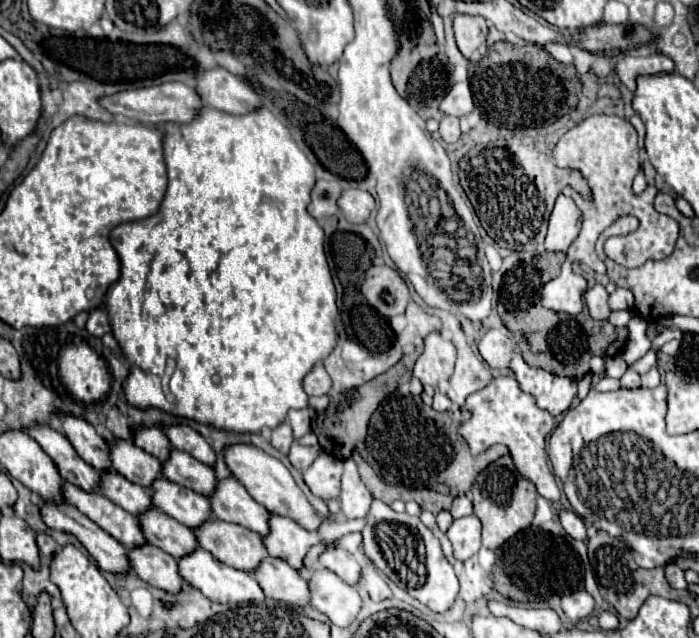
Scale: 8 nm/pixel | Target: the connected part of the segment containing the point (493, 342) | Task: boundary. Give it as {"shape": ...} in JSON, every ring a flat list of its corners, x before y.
{"shape":[[491,329,487,331,487,335,481,339,479,343,479,353,483,355,483,359,493,367,493,369,501,369,507,367,513,359,513,341,511,337,507,337,503,331,499,329]]}

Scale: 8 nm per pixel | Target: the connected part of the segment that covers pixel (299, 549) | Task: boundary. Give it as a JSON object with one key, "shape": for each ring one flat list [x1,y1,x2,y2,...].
{"shape":[[273,515,269,523,271,523,271,533,265,535,265,545,269,549,269,555,287,561,299,573,305,571,303,559,311,549,311,545,323,541,323,537,341,537,347,533,347,527,343,523,323,523,317,533,303,529,289,517]]}

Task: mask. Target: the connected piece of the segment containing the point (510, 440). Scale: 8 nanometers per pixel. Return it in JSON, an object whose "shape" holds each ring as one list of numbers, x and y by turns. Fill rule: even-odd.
{"shape":[[511,375,495,377,485,389,473,393,467,399,467,409,471,411,471,417,465,423,461,423,459,435,467,441,471,453,479,455,495,443,507,445,517,471,535,485,537,493,549,501,559,501,559,489,545,459,545,437,553,431,555,417,549,411,539,409,535,405,535,397,523,393,517,385,517,379],[503,421,507,421,505,427]]}

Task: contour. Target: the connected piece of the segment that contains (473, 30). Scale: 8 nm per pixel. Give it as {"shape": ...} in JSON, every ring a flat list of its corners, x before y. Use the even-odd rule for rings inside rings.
{"shape":[[457,15,453,19,453,31,459,51,469,59,477,47,481,47,487,39,487,25,483,17,473,15]]}

